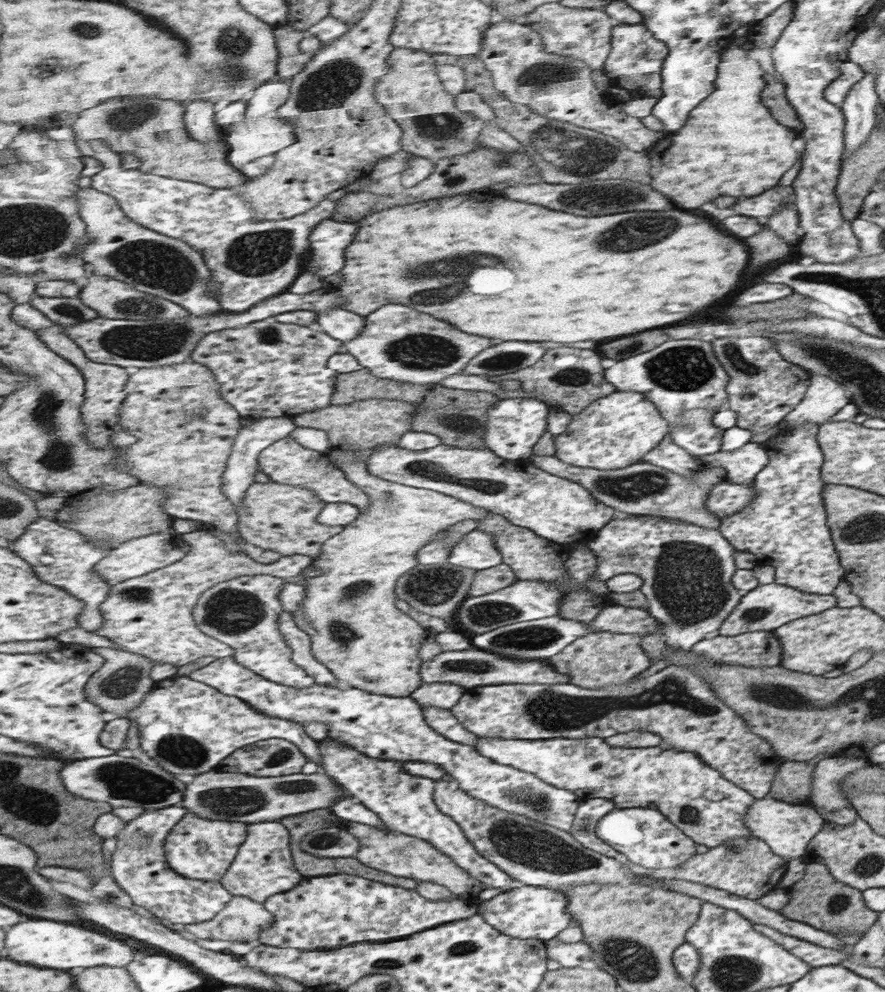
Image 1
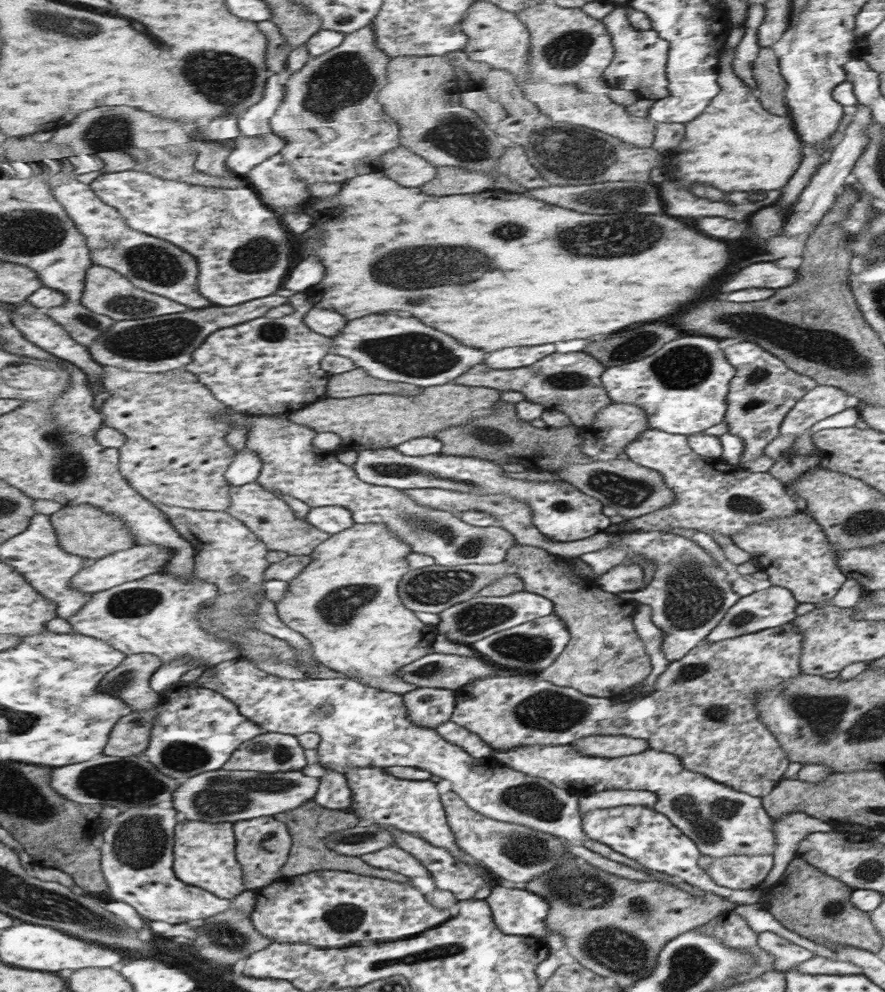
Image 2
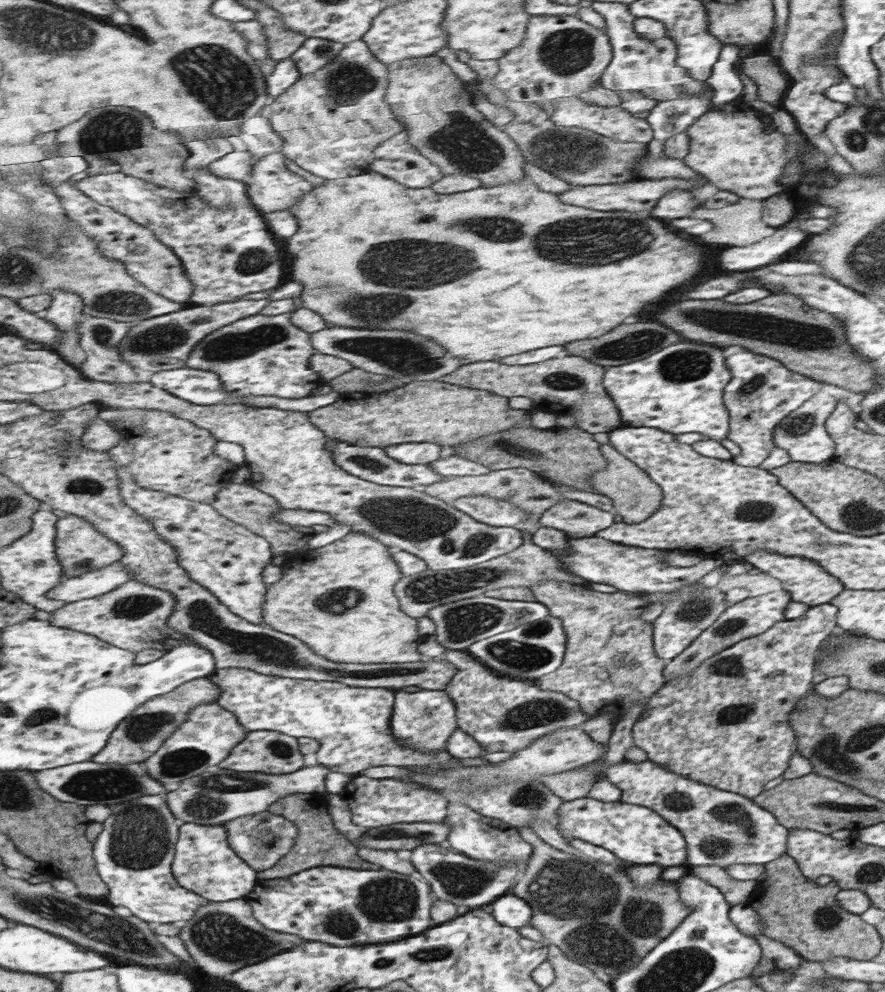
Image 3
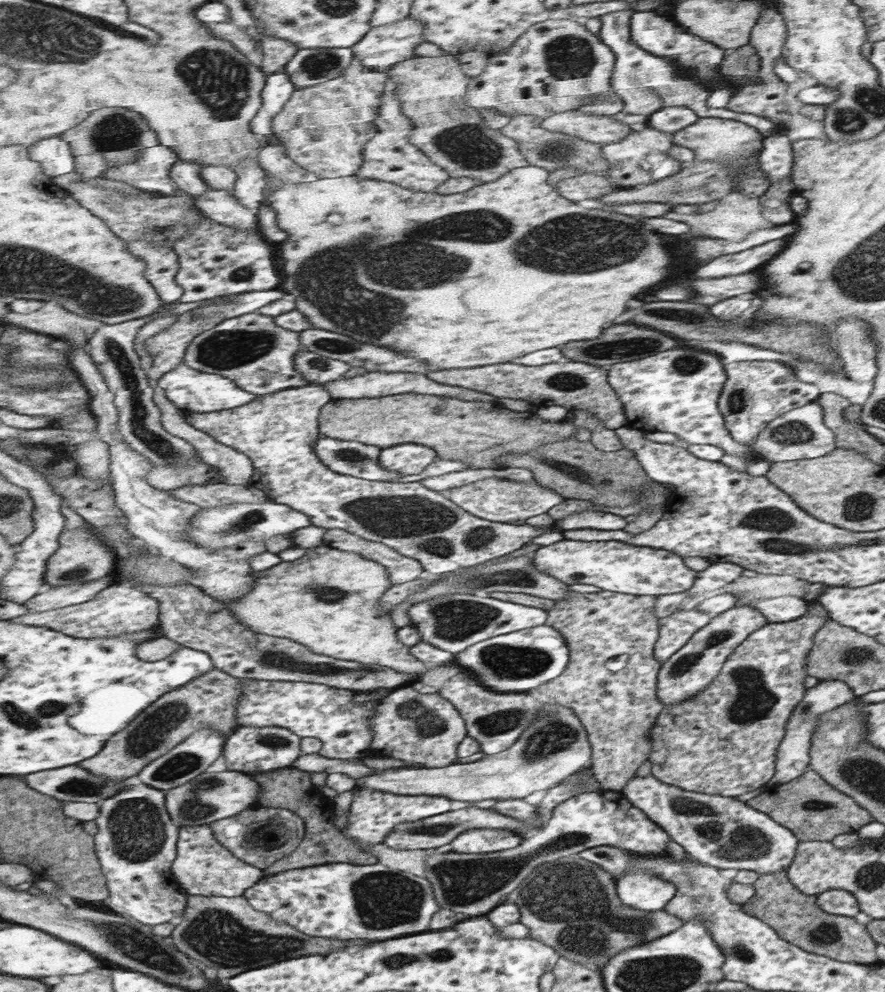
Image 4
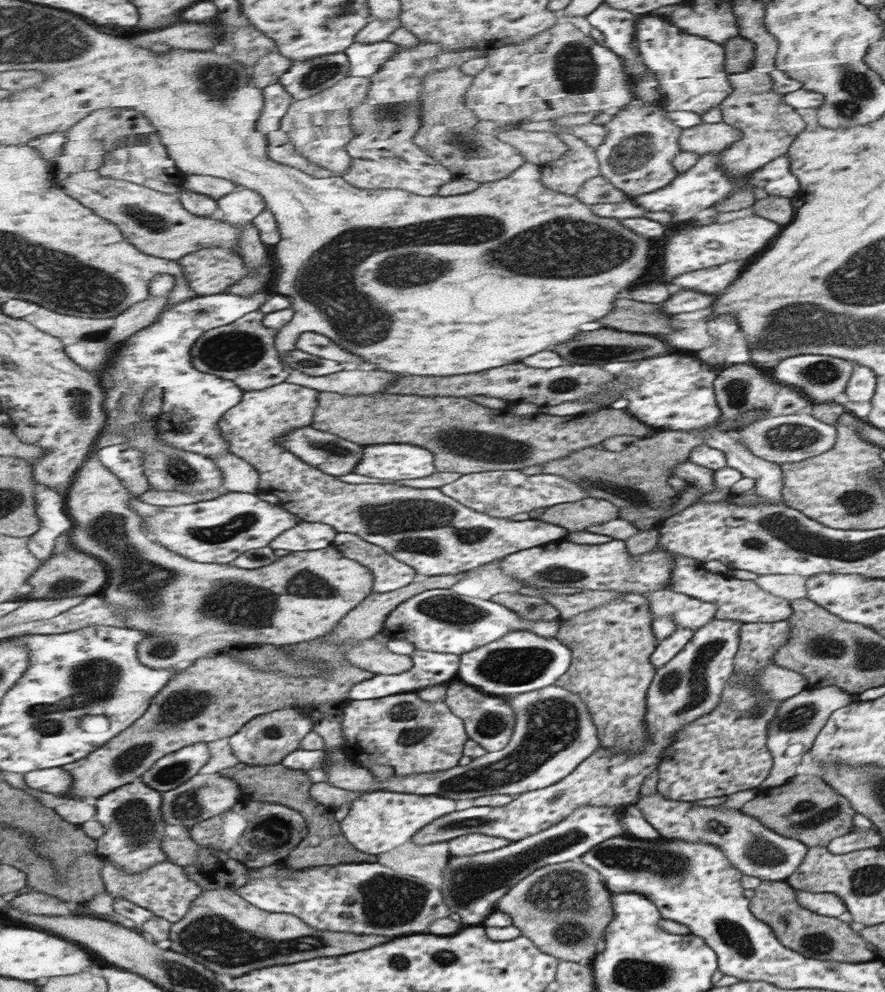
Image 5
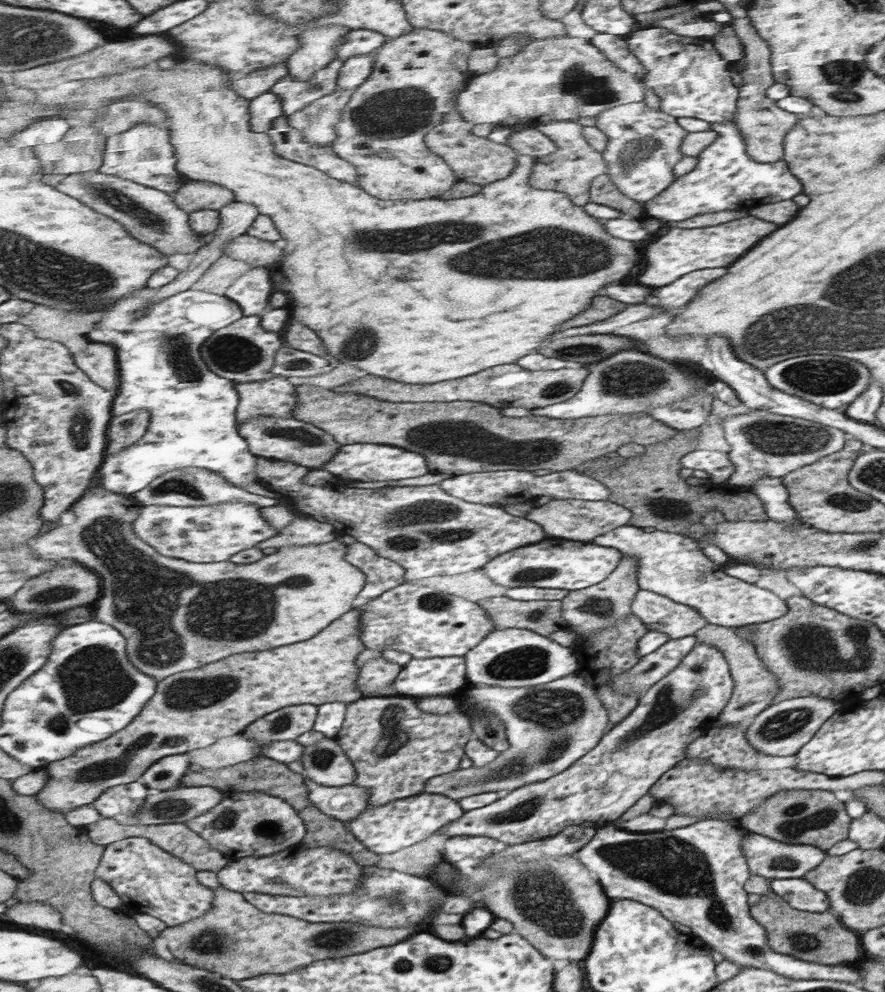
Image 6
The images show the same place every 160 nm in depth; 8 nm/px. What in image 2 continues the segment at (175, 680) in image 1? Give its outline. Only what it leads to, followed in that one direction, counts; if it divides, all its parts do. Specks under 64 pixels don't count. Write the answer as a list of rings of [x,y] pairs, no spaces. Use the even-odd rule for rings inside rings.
[[[197,681],[193,683],[181,682],[177,686],[167,689],[161,695],[164,704],[158,710],[160,714],[156,716],[153,732],[151,732],[150,746],[146,750],[145,756],[157,769],[160,769],[162,773],[176,778],[180,784],[204,772],[223,769],[223,764],[228,763],[231,755],[242,744],[257,739],[259,735],[265,733],[260,724],[243,716],[235,701],[223,696],[223,693],[203,687]],[[326,768],[320,780],[320,789],[314,800],[331,810],[351,812],[354,794],[346,775],[337,773],[332,768]],[[388,827],[388,830],[392,832],[397,845],[403,847],[413,856],[416,856],[430,870],[429,872],[431,872],[431,877],[435,881],[435,886],[439,886],[441,890],[451,890],[451,892],[455,892],[455,896],[459,898],[459,901],[475,898],[475,894],[487,883],[490,883],[492,886],[495,885],[493,880],[488,880],[483,873],[474,870],[469,863],[455,858],[448,850],[445,850],[445,848],[433,846],[433,844],[427,842],[422,836],[412,835],[395,827]]]

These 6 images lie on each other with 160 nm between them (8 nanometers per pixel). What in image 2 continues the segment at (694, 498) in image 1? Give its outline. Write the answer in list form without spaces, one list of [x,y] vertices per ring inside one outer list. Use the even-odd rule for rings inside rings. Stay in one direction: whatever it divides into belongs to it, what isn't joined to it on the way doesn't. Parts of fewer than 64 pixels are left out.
[[[624,457],[613,460],[597,460],[589,463],[567,463],[554,473],[563,481],[574,484],[587,496],[613,508],[618,519],[626,520],[659,510],[669,502],[674,502],[674,492],[664,483],[660,472],[648,469]]]

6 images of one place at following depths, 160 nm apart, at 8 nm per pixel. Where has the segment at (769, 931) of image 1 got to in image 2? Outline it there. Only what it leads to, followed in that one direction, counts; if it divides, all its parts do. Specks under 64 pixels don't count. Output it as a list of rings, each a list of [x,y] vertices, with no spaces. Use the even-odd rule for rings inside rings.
[[[760,932],[758,934],[758,944],[762,949],[771,953],[775,960],[775,970],[784,971],[792,966],[805,962],[812,957],[811,952],[797,944],[793,944],[786,938],[781,938],[774,932]]]

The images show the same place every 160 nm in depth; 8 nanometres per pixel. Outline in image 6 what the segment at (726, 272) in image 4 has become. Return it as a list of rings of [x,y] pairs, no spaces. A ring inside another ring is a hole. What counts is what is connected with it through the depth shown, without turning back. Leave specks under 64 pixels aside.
[[[705,268],[705,270],[695,270],[689,274],[683,274],[681,278],[673,280],[671,284],[657,288],[657,292],[655,292],[657,308],[671,310],[671,308],[687,304],[705,284],[721,278],[723,274],[725,274],[725,268]]]

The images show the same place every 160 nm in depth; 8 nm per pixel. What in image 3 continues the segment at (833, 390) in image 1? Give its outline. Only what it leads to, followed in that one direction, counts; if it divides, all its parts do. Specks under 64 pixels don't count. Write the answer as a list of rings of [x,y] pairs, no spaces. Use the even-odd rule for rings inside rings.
[[[817,391],[815,395],[791,411],[785,419],[782,419],[773,431],[774,446],[783,448],[793,462],[819,464],[833,458],[834,441],[829,433],[823,430],[823,420],[833,414],[835,398],[825,391]]]

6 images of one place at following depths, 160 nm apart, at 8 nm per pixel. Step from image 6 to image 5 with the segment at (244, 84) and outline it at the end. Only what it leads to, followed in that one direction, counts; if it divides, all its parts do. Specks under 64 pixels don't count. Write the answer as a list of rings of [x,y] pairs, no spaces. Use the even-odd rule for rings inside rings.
[[[271,51],[261,57],[254,66],[251,75],[252,87],[265,89],[279,83],[280,78],[291,68],[292,60],[279,51]]]

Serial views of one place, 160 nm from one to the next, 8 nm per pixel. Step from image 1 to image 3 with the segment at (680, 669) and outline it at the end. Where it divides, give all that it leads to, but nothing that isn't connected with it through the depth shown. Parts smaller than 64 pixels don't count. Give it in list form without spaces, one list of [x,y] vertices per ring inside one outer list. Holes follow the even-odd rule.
[[[830,603],[819,604],[811,607],[804,615],[797,619],[789,620],[784,618],[774,627],[770,627],[762,635],[753,636],[751,639],[739,641],[732,644],[730,647],[725,647],[725,650],[716,652],[711,658],[703,660],[699,668],[695,668],[691,674],[681,675],[680,677],[668,680],[651,698],[648,704],[648,710],[651,712],[642,712],[642,715],[637,717],[637,720],[632,726],[631,737],[635,747],[639,747],[646,752],[646,758],[653,761],[655,764],[666,766],[670,771],[679,773],[684,777],[689,777],[691,780],[703,783],[706,785],[713,785],[715,788],[723,789],[727,792],[739,793],[741,796],[753,798],[763,791],[763,785],[773,778],[783,774],[787,768],[787,761],[795,751],[795,734],[789,721],[790,712],[793,711],[794,704],[801,700],[802,696],[811,689],[811,678],[815,675],[814,666],[815,658],[822,646],[822,642],[826,640],[837,627],[837,613],[838,608]],[[446,649],[443,659],[458,668],[445,690],[458,707],[458,726],[481,743],[486,752],[519,752],[541,736],[587,722],[587,713],[578,700],[562,692],[542,689],[534,680],[499,675],[479,664],[467,650]]]

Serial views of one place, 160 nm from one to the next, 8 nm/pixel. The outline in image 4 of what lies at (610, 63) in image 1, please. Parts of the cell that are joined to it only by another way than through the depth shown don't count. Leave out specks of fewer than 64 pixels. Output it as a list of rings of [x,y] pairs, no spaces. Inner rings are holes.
[[[631,10],[615,11],[599,17],[601,26],[598,36],[600,40],[603,38],[603,44],[608,46],[615,56],[611,73],[612,90],[622,94],[630,88],[650,88],[661,99],[661,102],[664,102],[665,107],[687,107],[693,110],[698,118],[717,118],[743,122],[743,124],[755,128],[763,140],[775,134],[775,130],[773,130],[775,126],[763,117],[741,114],[741,112],[735,112],[728,108],[709,108],[706,105],[706,98],[710,93],[709,88],[698,80],[684,78],[681,73],[682,70],[671,61],[668,62],[667,57],[645,54],[642,48],[637,48],[635,43],[631,42],[631,38],[629,38],[629,18],[631,18]]]

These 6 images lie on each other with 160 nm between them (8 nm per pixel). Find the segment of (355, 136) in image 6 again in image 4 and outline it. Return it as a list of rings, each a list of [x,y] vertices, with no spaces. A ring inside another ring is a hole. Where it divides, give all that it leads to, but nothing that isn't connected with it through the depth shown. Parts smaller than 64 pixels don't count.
[[[394,83],[384,93],[382,108],[374,123],[379,128],[379,133],[375,135],[375,139],[369,140],[363,149],[364,165],[358,172],[357,178],[394,183],[411,191],[427,193],[435,193],[441,184],[450,180],[450,172],[431,160],[426,153],[410,141],[415,126],[402,111],[402,102],[396,98]]]

